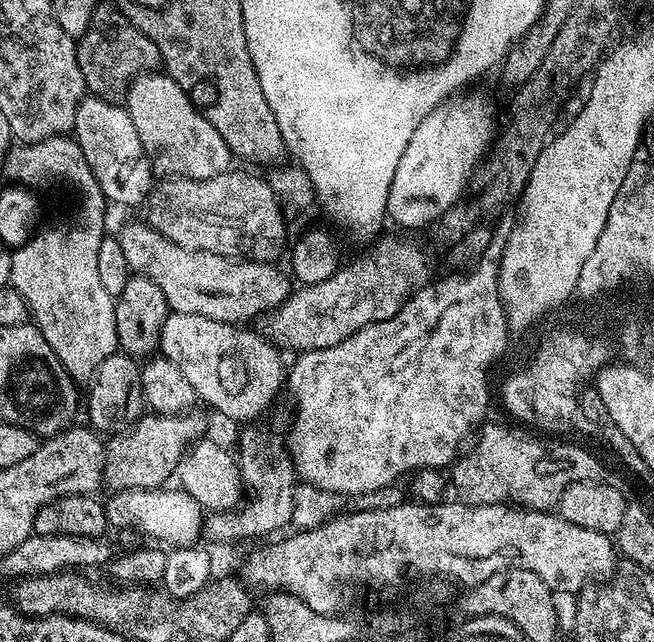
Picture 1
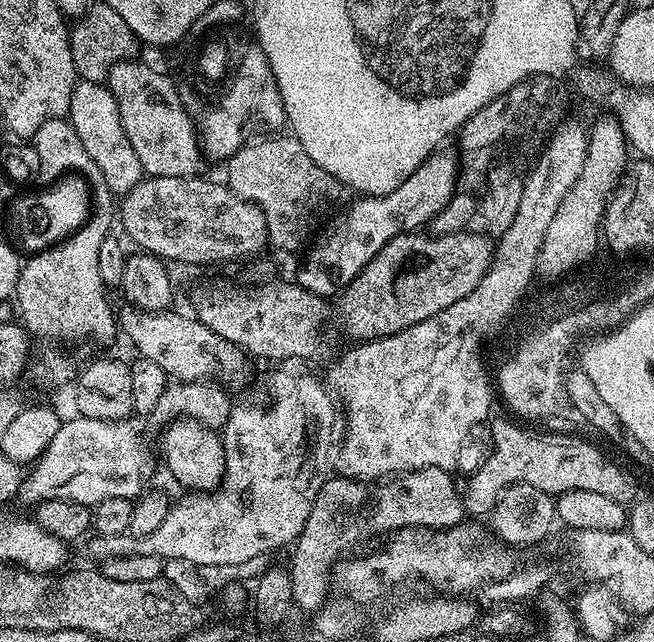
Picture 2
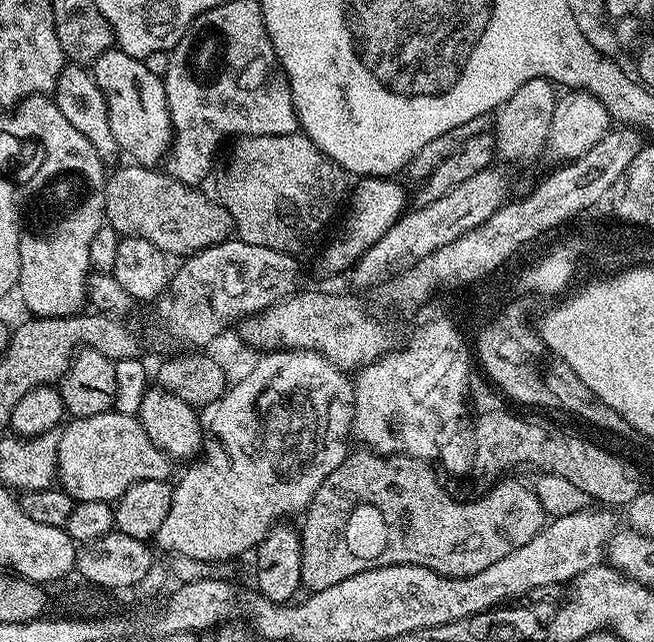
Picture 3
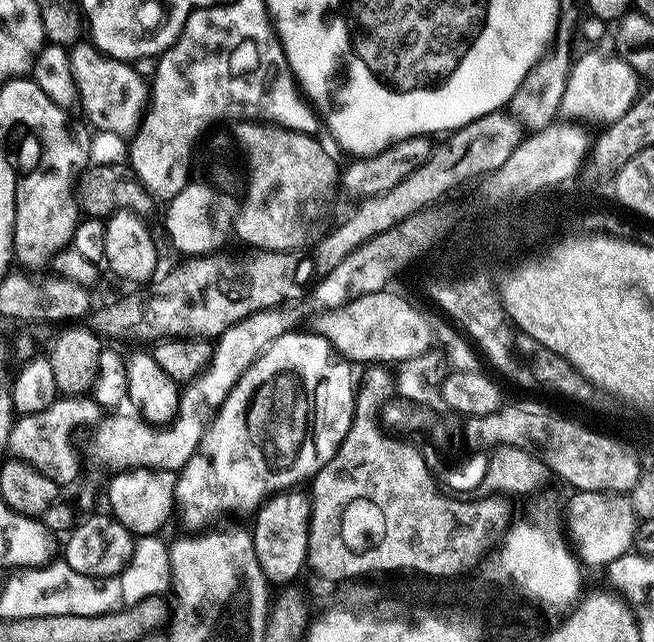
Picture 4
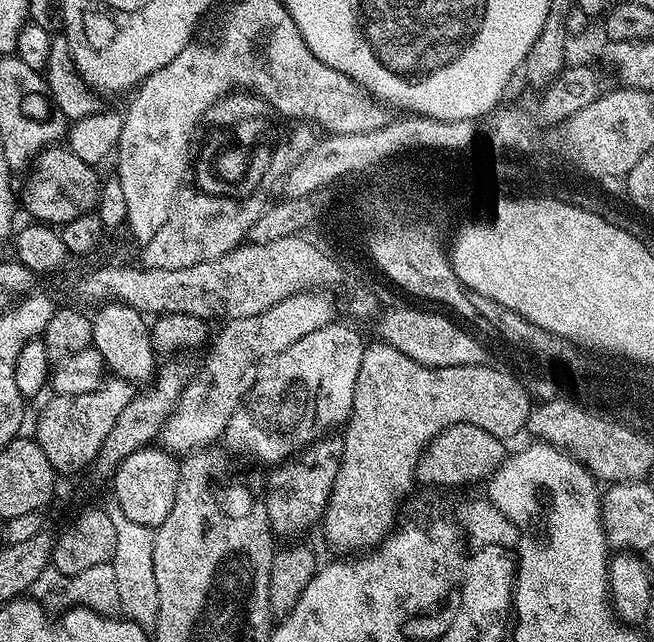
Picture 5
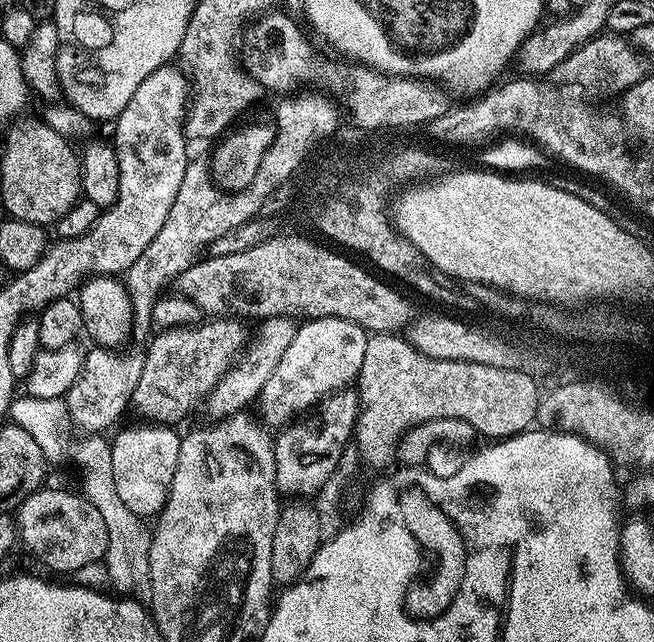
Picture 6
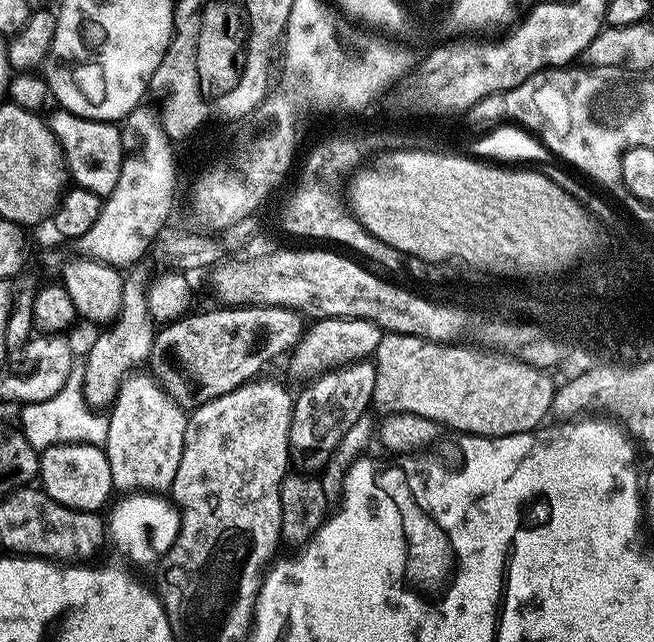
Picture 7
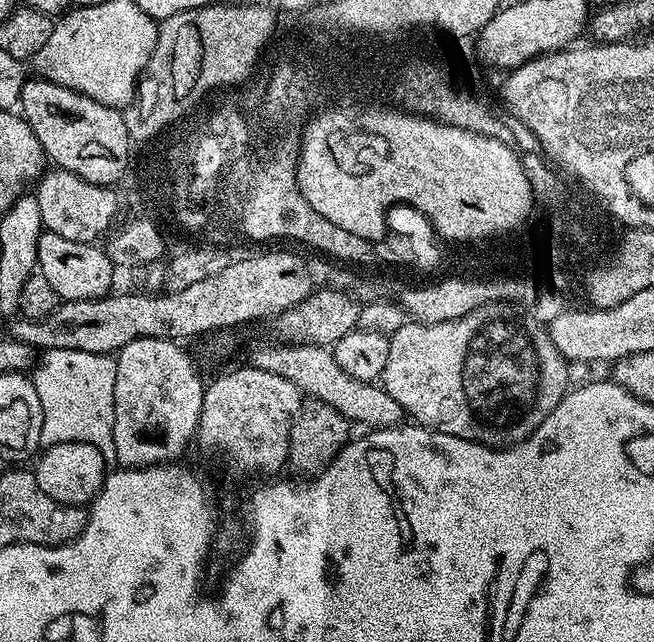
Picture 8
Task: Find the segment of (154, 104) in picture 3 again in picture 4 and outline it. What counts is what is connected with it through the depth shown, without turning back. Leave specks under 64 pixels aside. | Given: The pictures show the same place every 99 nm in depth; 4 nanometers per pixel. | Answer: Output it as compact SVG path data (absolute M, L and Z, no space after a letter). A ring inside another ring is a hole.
M90 42L71 45L68 61L76 83L78 105L84 111L87 123L100 132L112 131L116 136L131 137L140 126L150 99L150 84L135 72L131 63L114 60L97 51Z

